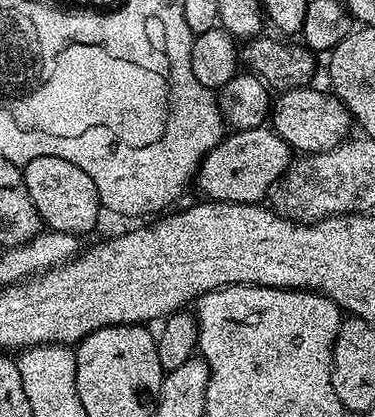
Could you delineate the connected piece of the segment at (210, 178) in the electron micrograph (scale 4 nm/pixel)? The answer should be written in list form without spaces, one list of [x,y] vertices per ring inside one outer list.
[[[263,126],[252,130],[244,130],[243,132],[234,130],[223,135],[220,143],[202,159],[196,173],[196,188],[198,184],[199,190],[206,195],[203,197],[210,202],[256,204],[267,199],[268,193],[273,189],[274,185],[289,172],[291,163],[292,149],[290,145],[284,142],[284,138],[278,136],[273,127]]]

